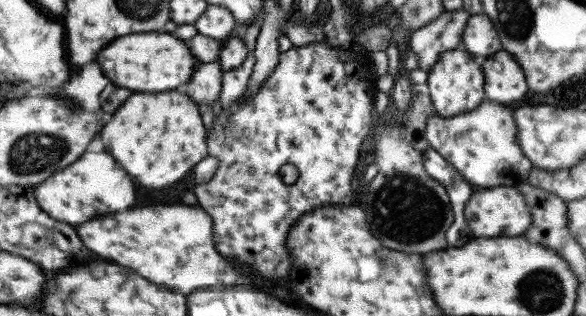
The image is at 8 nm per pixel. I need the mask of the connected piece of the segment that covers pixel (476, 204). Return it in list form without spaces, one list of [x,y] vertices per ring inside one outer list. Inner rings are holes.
[[[492,188],[492,190],[478,190],[472,192],[464,204],[464,218],[473,236],[484,236],[484,238],[494,238],[494,236],[513,237],[529,230],[532,225],[530,209],[522,197],[518,188]]]

